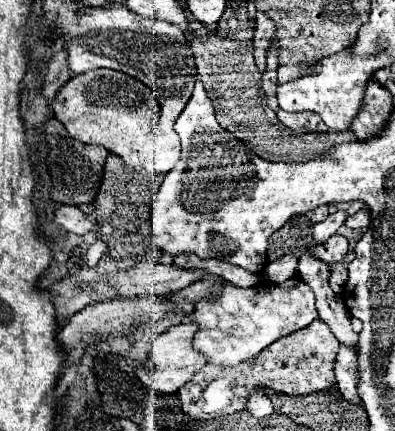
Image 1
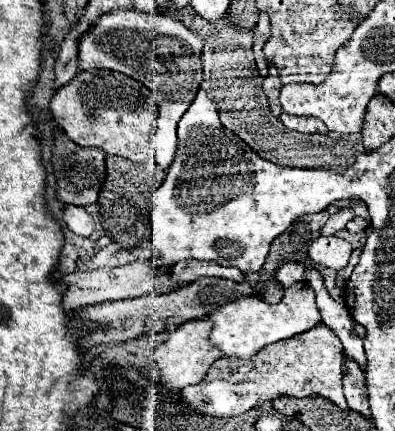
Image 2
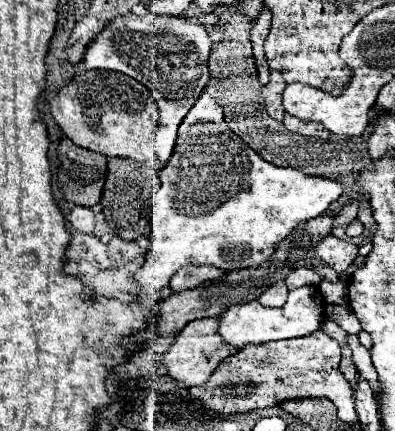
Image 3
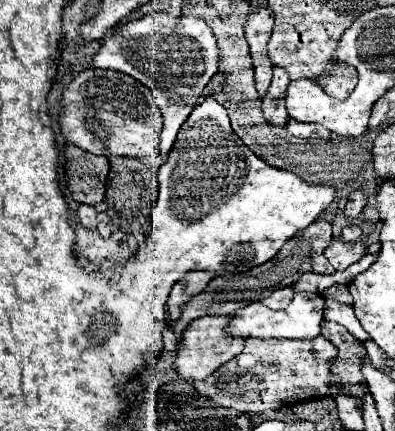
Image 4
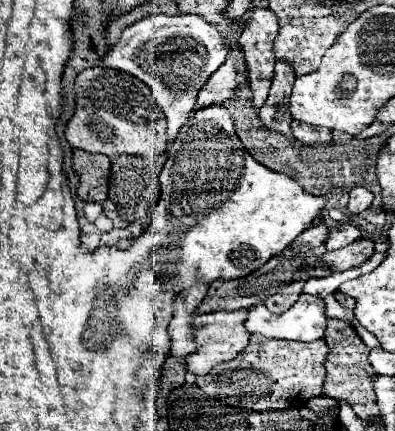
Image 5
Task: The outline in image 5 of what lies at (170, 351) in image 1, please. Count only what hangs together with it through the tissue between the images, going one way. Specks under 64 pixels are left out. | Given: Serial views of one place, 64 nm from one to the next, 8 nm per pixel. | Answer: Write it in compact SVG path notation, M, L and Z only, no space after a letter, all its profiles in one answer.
M236 310L236 312L212 312L198 316L194 322L194 340L196 340L196 352L186 356L186 370L196 376L206 376L214 366L220 362L228 362L234 356L238 356L250 340L250 334L242 328L246 320L246 310Z

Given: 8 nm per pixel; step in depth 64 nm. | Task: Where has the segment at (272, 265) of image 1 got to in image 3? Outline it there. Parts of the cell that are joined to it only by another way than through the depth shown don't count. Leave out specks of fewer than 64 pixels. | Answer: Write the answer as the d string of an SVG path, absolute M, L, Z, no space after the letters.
M296 268L286 276L286 286L290 290L298 288L298 286L318 286L320 282L322 282L322 276L308 268Z

